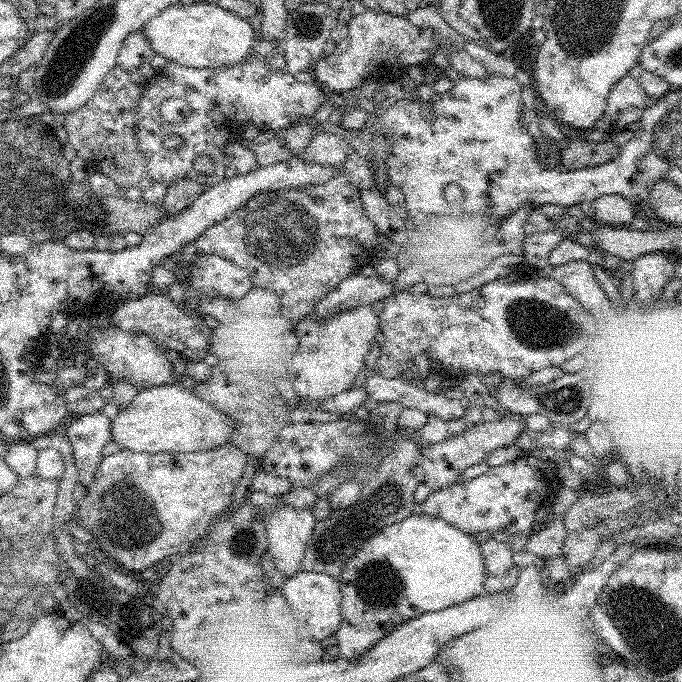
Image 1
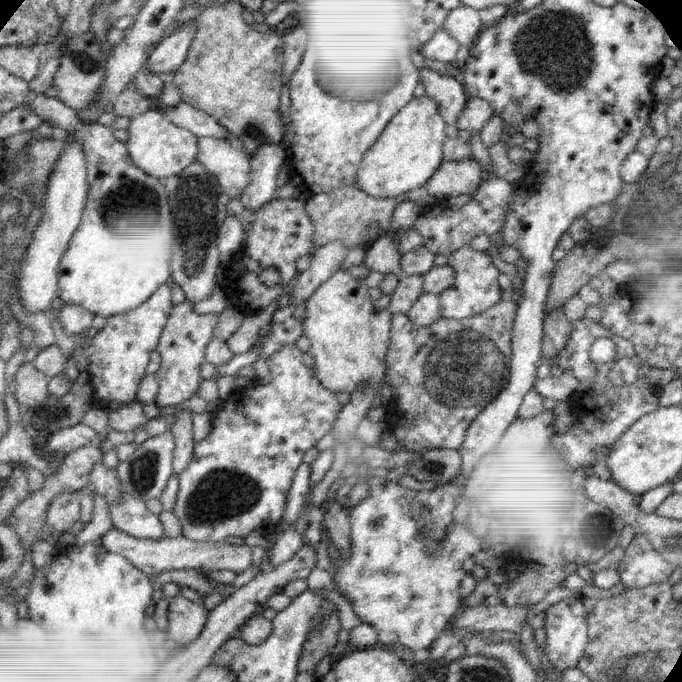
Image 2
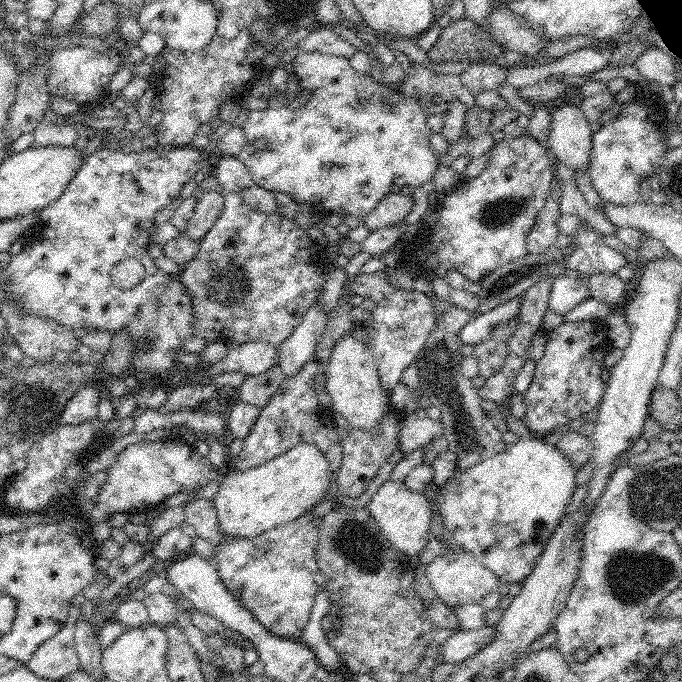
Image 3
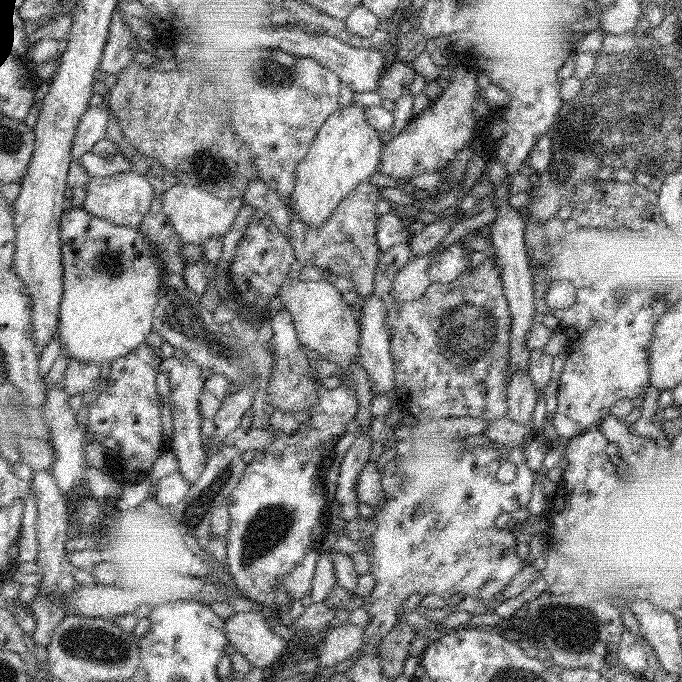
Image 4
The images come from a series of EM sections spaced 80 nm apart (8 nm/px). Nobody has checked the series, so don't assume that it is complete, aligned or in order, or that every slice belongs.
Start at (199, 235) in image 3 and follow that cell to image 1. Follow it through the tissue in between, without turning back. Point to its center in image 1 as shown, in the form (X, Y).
(324, 149)

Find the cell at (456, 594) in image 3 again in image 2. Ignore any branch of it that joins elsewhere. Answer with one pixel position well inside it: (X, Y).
(158, 145)

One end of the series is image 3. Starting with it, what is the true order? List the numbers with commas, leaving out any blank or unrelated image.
3, 4, 1, 2

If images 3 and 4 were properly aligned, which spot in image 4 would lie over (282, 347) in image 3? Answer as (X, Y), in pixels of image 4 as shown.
(389, 307)

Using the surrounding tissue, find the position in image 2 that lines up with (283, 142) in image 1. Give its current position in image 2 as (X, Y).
(527, 432)

